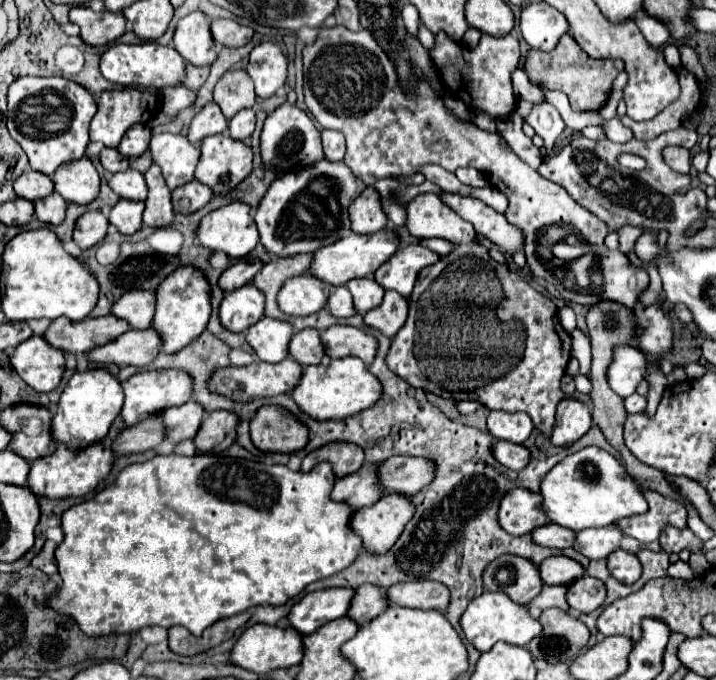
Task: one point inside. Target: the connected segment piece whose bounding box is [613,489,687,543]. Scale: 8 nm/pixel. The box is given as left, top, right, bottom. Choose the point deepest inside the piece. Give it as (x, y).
(662, 511)

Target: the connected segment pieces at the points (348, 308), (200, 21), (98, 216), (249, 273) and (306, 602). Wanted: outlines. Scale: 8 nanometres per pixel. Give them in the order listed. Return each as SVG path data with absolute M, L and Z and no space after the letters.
M337 287L329 293L327 311L333 317L351 317L351 315L355 315L353 299L351 299L351 293L347 291L347 287Z
M189 13L177 23L173 45L191 65L203 67L217 59L217 45L211 39L209 21L203 13Z
M87 211L85 215L81 215L75 223L73 229L73 241L85 251L95 247L97 243L101 243L107 235L109 229L109 221L101 211Z
M241 259L241 261L235 261L229 269L225 269L219 277L219 287L221 291L233 291L233 289L239 289L247 283L251 283L251 279L255 277L255 273L259 271L261 267L261 261L247 261L247 259Z
M327 589L327 591L315 591L307 593L301 601L297 601L289 615L289 627L299 631L301 635L311 635L321 625L339 619L347 613L347 603L351 603L351 595L355 591L347 589Z

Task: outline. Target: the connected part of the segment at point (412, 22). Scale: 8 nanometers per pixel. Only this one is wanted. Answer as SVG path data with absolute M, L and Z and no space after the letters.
M405 3L405 7L403 7L403 21L405 21L405 29L411 31L413 37L417 37L417 33L419 33L419 11L411 3Z

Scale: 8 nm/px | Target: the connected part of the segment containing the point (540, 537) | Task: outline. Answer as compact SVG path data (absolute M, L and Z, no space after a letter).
M555 523L541 525L531 533L535 545L551 549L571 547L571 535L575 535L575 531L567 531L567 527L555 527Z

